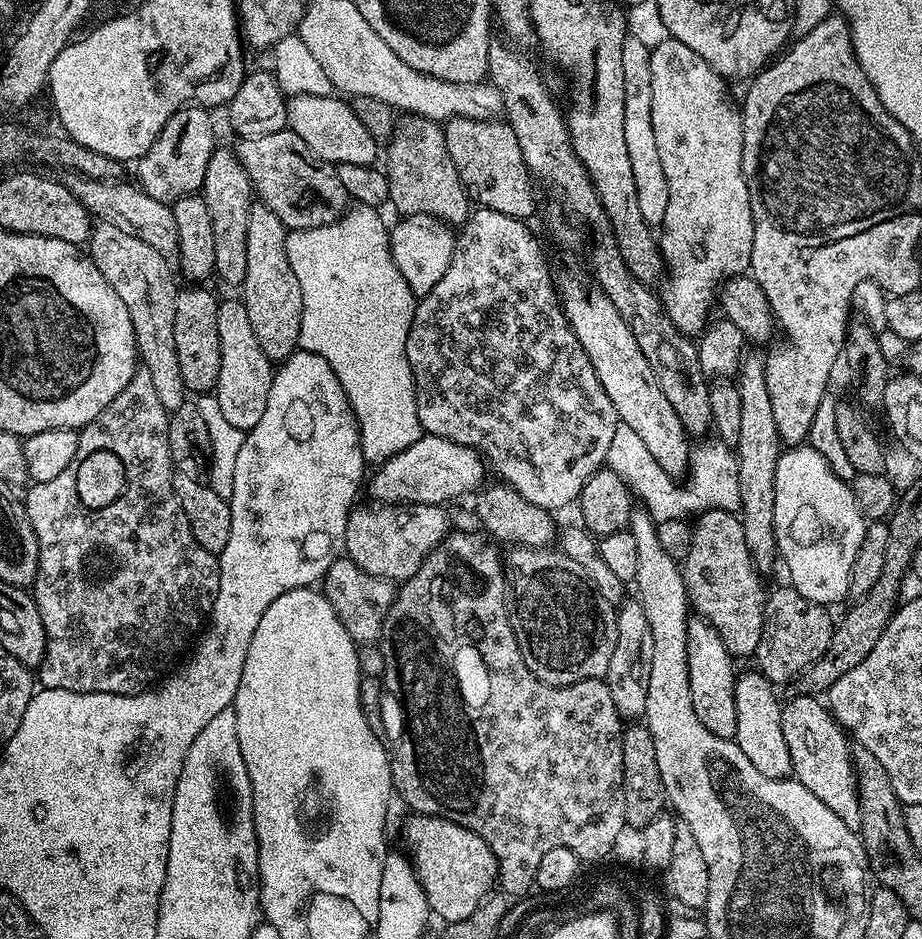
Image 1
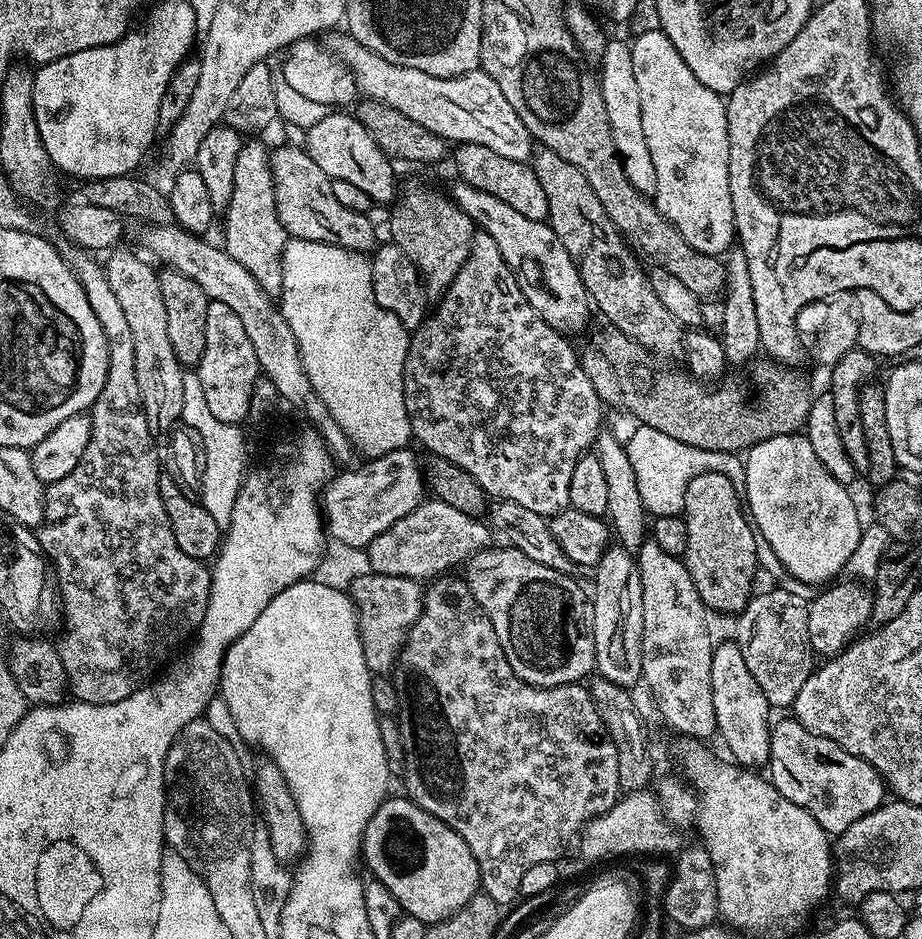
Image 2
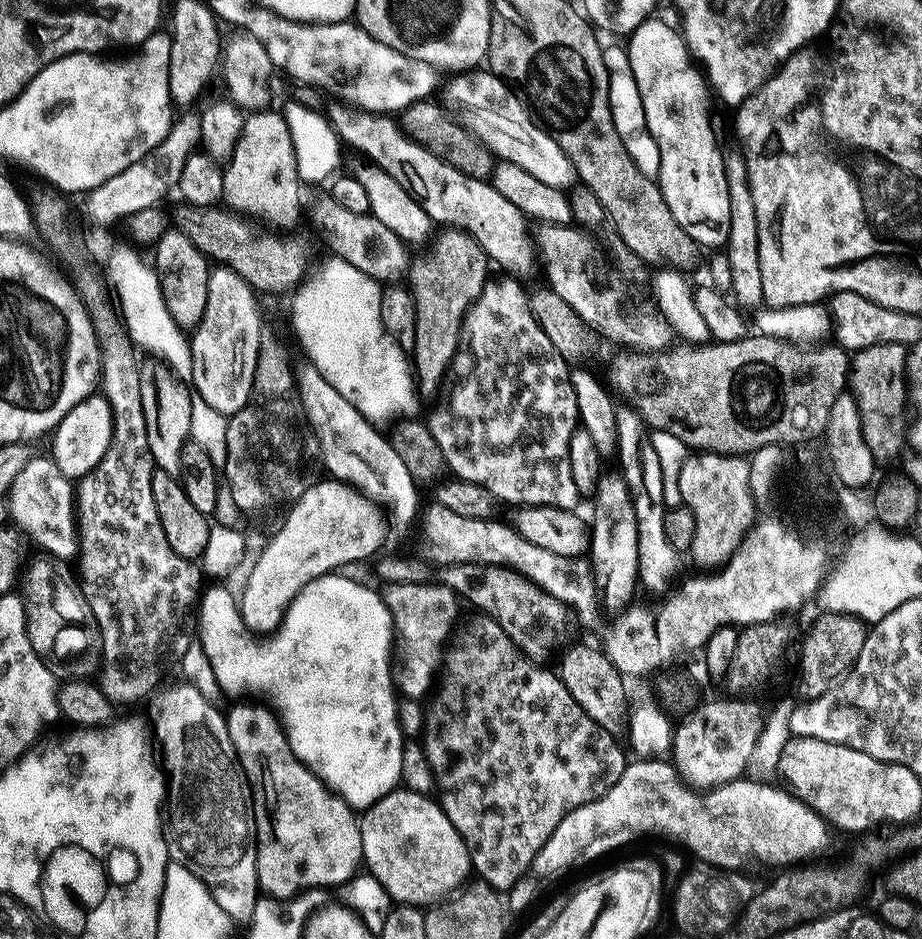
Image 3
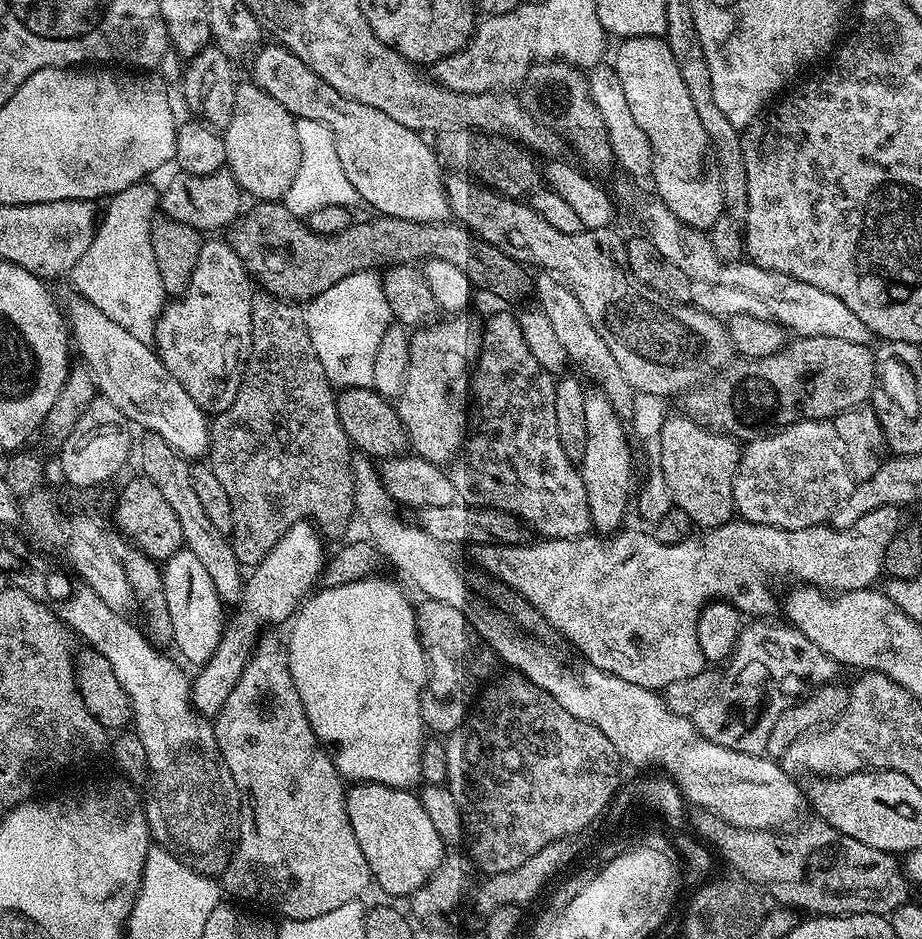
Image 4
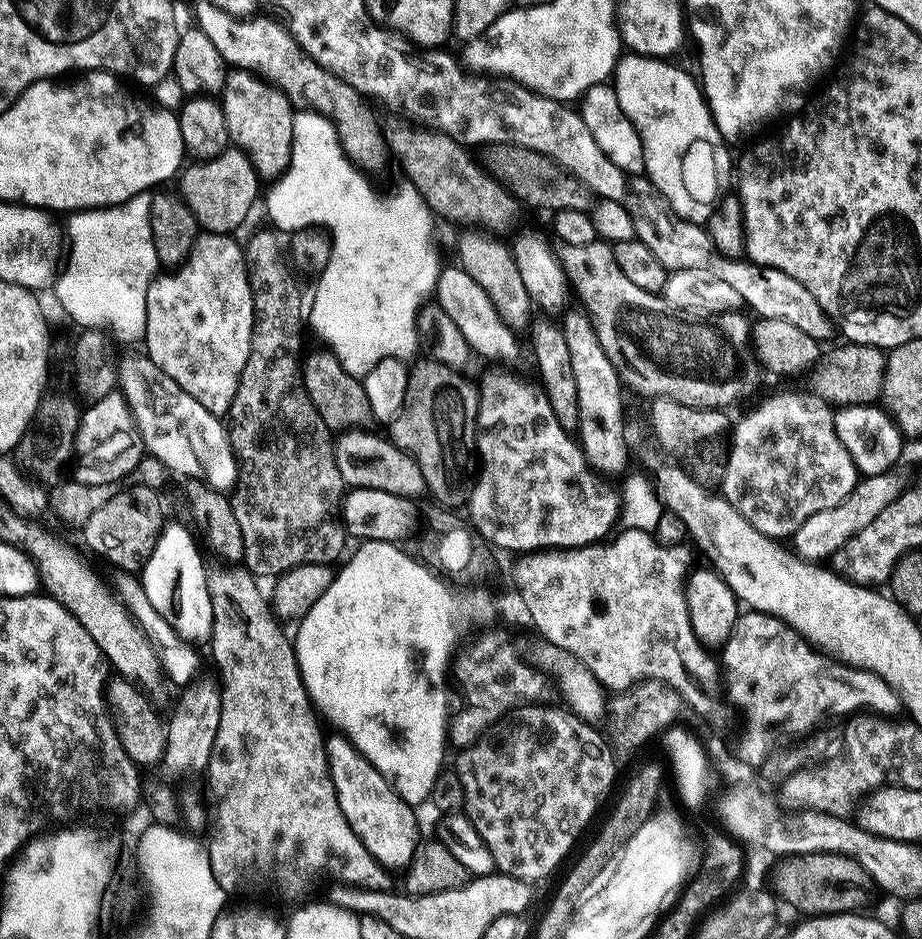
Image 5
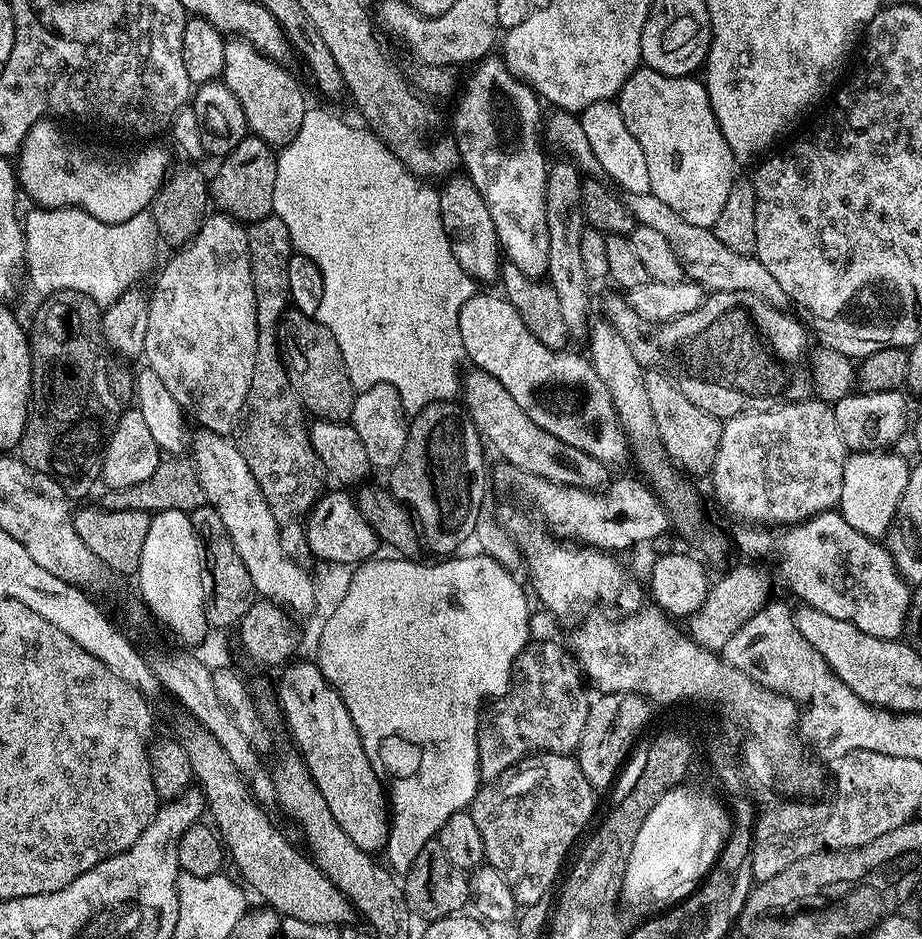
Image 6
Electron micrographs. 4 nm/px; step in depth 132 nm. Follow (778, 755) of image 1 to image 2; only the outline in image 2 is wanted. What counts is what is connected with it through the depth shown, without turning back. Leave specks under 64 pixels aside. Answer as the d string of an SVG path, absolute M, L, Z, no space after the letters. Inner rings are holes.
M732 640L720 641L712 651L712 689L714 690L714 708L716 710L716 725L718 736L724 739L724 744L729 748L731 759L741 766L767 765L772 754L773 725L768 725L768 712L770 705L762 686L758 684L751 673L750 666L746 664L743 645Z

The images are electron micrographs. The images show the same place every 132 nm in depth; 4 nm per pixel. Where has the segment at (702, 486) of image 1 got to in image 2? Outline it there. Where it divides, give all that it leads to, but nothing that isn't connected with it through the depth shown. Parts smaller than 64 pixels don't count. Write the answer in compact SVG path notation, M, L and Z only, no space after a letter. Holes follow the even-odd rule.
M639 425L633 434L631 442L628 442L628 449L633 461L643 465L644 470L644 492L647 501L652 505L651 515L653 517L676 515L683 513L686 502L686 494L689 490L690 482L702 473L726 473L737 486L745 485L745 461L734 452L710 451L694 447L656 428Z

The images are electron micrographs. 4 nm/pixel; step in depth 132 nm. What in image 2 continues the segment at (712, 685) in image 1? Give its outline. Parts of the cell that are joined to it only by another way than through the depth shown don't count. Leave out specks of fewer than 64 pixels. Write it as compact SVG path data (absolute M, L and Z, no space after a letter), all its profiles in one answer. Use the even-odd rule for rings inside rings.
M652 538L645 539L644 543L639 547L638 559L640 562L640 573L642 574L642 602L644 606L644 675L643 683L648 683L650 691L656 695L656 704L660 707L660 712L664 715L666 723L670 724L676 731L686 738L708 738L708 736L717 731L716 725L716 710L714 708L714 690L712 689L712 651L714 647L714 639L712 640L712 632L708 629L708 612L710 613L709 605L700 596L698 586L694 582L694 578L690 574L688 565L684 563L679 555L667 553L656 541Z

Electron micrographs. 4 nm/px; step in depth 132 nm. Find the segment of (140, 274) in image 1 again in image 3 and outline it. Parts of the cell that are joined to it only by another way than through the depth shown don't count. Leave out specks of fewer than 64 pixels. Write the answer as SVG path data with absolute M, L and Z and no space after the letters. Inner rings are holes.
M152 362L149 368L140 368L140 389L142 390L142 410L146 418L146 442L150 442L150 454L153 465L161 472L168 472L172 477L180 474L180 452L189 443L191 434L191 393L189 387L176 379L164 364Z

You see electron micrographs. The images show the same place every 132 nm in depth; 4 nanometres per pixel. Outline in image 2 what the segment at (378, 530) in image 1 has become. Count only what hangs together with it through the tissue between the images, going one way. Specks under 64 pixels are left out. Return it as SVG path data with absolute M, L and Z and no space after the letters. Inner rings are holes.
M428 498L420 503L413 512L406 514L406 518L394 522L394 526L390 526L390 530L386 530L378 538L372 540L367 550L373 560L375 572L427 582L431 576L440 576L447 568L452 568L455 564L463 565L480 549L489 547L489 544L488 528L480 521L480 518L466 514L439 498Z

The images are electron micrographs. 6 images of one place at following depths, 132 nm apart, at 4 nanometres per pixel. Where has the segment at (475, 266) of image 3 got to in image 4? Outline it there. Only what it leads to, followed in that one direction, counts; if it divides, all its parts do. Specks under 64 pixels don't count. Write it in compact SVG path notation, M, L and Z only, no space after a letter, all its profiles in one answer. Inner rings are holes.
M456 314L444 318L448 320L437 319L415 329L408 337L410 366L406 366L406 382L394 407L402 418L411 451L431 464L448 466L456 451L461 451L470 424L466 401L470 396L470 377L480 354L482 324L466 317Z

